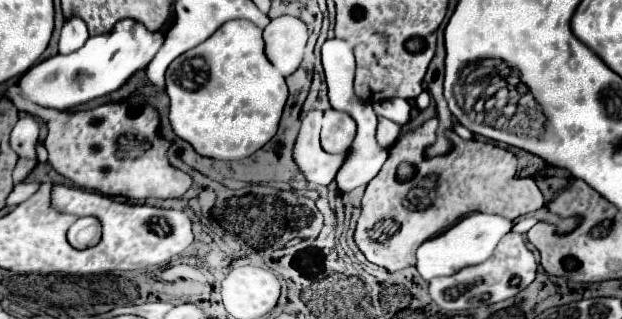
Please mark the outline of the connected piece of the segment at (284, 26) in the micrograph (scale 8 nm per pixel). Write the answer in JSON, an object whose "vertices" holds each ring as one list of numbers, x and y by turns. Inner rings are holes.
{"vertices":[[276,17,264,29,266,57,284,77,292,75,300,67,306,41,308,31,298,17]]}

